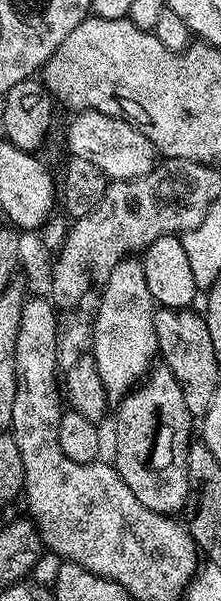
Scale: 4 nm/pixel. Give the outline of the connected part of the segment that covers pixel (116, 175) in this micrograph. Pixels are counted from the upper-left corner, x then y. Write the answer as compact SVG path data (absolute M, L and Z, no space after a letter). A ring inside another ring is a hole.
M91 109L75 112L73 116L66 129L69 152L80 159L88 159L88 163L96 163L110 181L134 181L156 168L154 144L135 125L129 125L122 117L109 117Z

